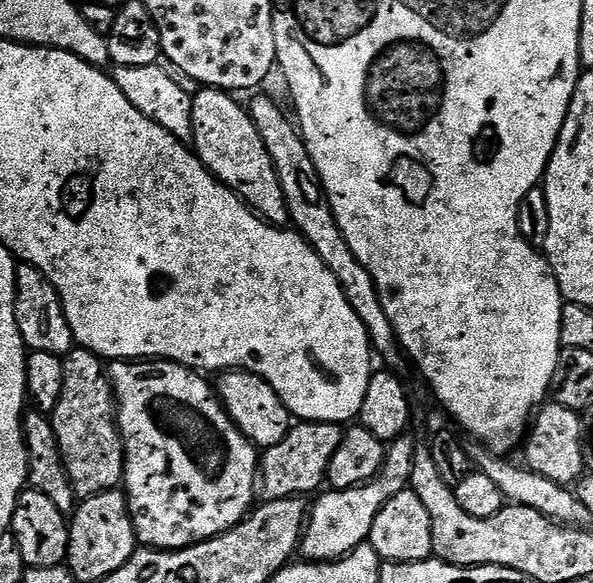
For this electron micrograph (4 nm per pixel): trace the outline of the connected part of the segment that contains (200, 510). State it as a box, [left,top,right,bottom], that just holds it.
[109,359,260,551]

